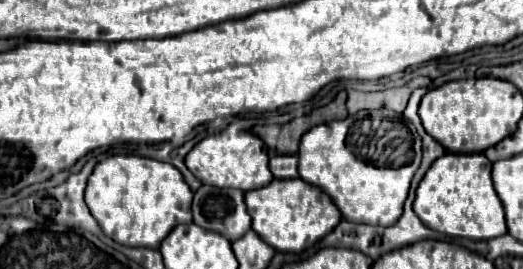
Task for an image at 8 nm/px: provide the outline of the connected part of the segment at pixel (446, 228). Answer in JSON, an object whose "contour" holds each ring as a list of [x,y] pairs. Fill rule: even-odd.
{"contour":[[[445,153],[437,159],[417,187],[413,211],[429,229],[451,237],[489,241],[507,233],[503,205],[491,183],[491,161],[483,153]]]}

